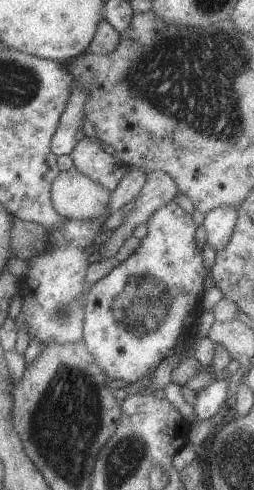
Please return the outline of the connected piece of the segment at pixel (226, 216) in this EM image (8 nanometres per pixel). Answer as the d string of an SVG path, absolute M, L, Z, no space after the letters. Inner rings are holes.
M219 206L206 213L202 223L207 233L206 243L217 252L222 250L231 239L238 217L238 208L229 206Z

